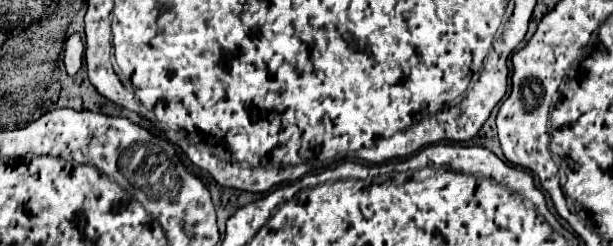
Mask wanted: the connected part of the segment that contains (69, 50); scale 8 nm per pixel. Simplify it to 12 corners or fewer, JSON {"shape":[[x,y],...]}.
{"shape":[[72,34],[64,46],[64,68],[70,76],[80,70],[84,44]]}

